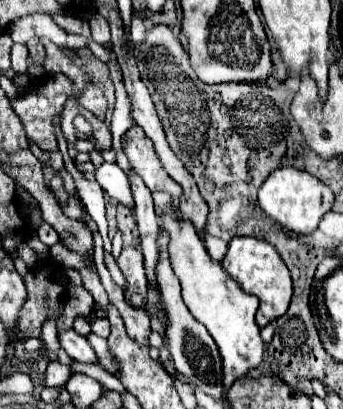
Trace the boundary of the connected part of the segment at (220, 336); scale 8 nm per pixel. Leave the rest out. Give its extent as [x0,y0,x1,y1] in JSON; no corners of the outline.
[160,213,264,391]

